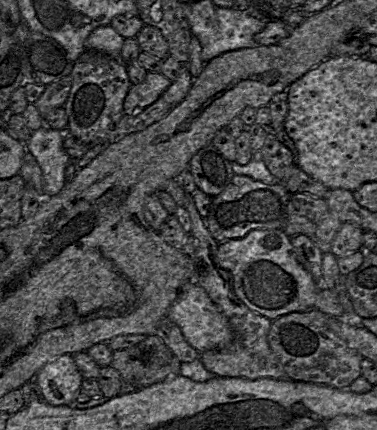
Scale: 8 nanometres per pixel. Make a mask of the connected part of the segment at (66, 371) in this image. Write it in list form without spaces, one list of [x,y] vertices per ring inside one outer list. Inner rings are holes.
[[[63,354],[49,361],[34,377],[41,398],[53,406],[71,404],[81,389],[82,380],[72,354]]]

